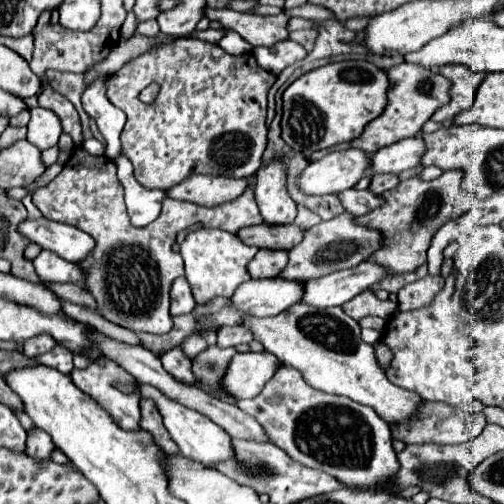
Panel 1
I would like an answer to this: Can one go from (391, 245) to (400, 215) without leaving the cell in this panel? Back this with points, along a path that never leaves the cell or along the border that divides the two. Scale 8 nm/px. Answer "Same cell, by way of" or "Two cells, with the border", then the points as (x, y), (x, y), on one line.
Same cell, by way of (398, 230)

